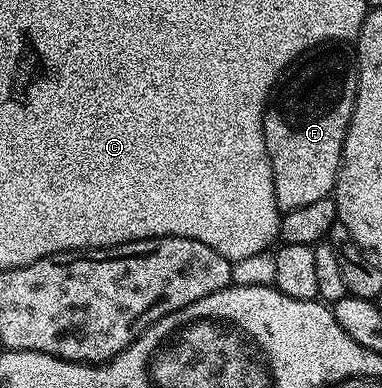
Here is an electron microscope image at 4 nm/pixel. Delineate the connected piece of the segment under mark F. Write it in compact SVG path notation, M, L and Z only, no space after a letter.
M320 44L300 54L283 72L263 115L265 148L273 168L273 188L280 211L313 204L313 200L328 197L334 191L339 176L339 163L343 160L343 145L351 113L355 110L355 97L359 91L359 63L354 49L347 44Z

